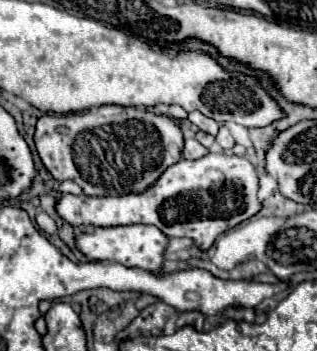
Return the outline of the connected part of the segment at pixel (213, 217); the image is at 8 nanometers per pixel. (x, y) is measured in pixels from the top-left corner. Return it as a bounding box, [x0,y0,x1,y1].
[57,154,261,252]

